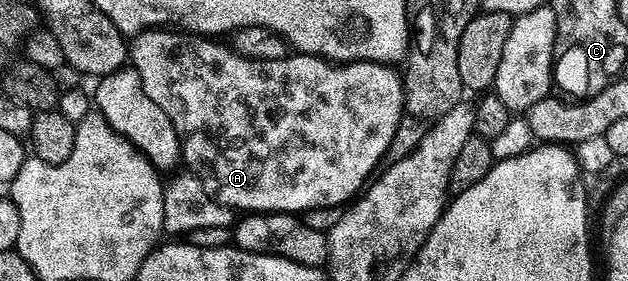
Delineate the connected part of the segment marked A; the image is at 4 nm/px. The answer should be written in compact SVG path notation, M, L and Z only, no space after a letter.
M149 28L147 30L141 30L139 34L135 35L130 42L130 66L131 69L136 70L142 76L142 88L146 88L146 96L150 96L150 100L154 100L154 104L158 104L162 108L162 112L165 112L170 117L170 122L174 124L176 135L179 136L181 159L184 164L187 164L185 167L206 188L206 192L210 197L217 198L221 204L232 207L233 211L236 212L303 212L308 209L318 208L319 206L343 207L345 204L351 203L365 189L366 183L373 177L372 169L384 162L386 148L390 148L390 140L394 140L394 132L400 127L402 115L404 114L404 87L402 85L402 78L397 71L396 74L392 71L395 69L391 65L382 62L346 62L343 64L333 64L327 58L318 58L314 54L302 54L299 52L289 53L288 57L279 58L278 60L254 60L253 58L243 58L243 56L237 54L236 51L232 50L225 43L222 45L216 43L219 41L196 34L186 32L180 32L184 34L178 34L168 30L171 29Z

